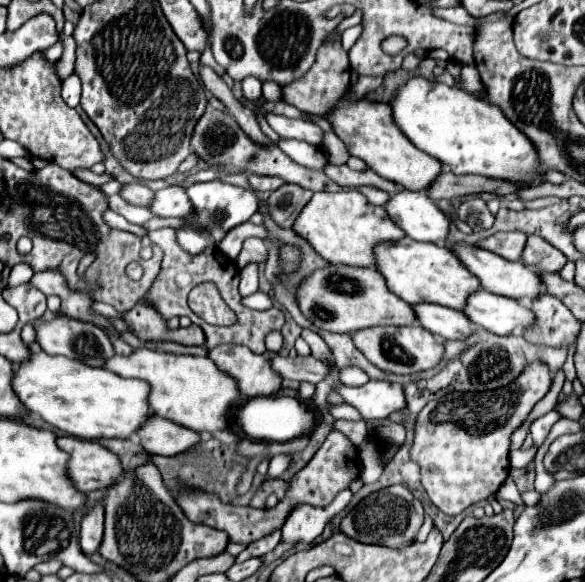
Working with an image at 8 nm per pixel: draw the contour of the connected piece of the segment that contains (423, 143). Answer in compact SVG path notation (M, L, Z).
M414 75L404 85L396 89L390 99L394 125L424 153L438 159L446 169L452 169L456 175L484 175L484 177L506 177L510 181L528 181L528 185L538 185L540 181L540 163L536 157L536 149L532 143L520 133L492 103L472 97L464 89L448 87L438 81L430 81L426 77Z

